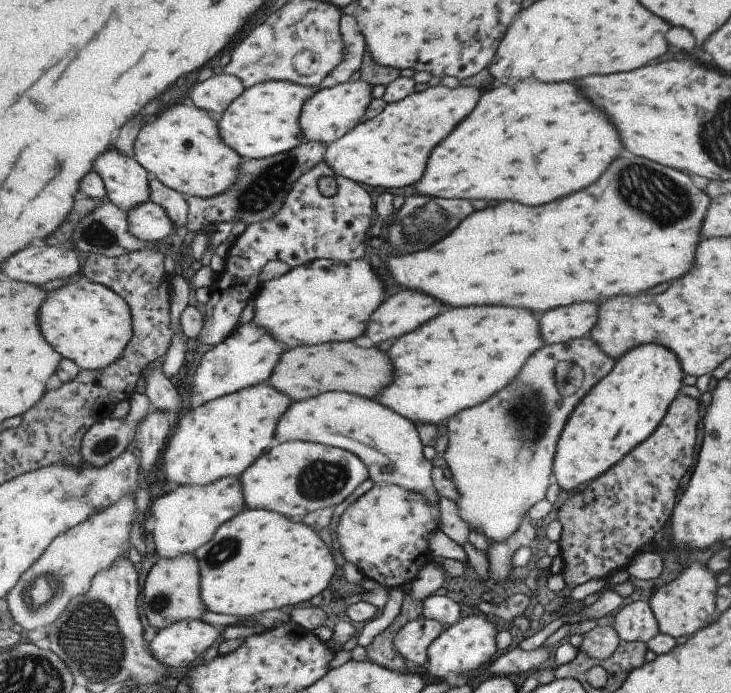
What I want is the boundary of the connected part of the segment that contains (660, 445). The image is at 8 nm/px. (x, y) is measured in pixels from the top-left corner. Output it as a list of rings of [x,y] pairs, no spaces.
[[[680,394],[663,422],[644,443],[587,484],[583,491],[570,496],[557,510],[554,516],[564,528],[559,556],[567,588],[589,580],[606,581],[617,566],[629,566],[629,558],[665,530],[677,504],[681,482],[695,462],[699,416],[697,399]]]

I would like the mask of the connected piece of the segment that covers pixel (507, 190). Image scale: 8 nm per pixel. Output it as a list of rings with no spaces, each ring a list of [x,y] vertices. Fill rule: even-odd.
[[[521,80],[521,84],[503,83],[487,91],[476,110],[433,151],[423,180],[416,184],[418,194],[487,202],[519,200],[539,206],[597,182],[623,148],[615,126],[607,120],[607,112],[597,110],[571,82],[545,84],[539,80]]]

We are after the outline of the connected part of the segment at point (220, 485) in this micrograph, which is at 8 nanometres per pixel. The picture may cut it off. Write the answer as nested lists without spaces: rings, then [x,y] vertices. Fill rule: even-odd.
[[[239,476],[221,478],[207,486],[180,485],[158,498],[149,509],[149,530],[154,537],[155,551],[163,558],[173,559],[192,554],[211,541],[216,532],[246,508],[243,484]]]

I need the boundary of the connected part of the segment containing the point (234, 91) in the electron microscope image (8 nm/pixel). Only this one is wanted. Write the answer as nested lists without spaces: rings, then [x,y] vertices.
[[[223,72],[195,84],[189,96],[201,110],[220,117],[246,90],[241,78]]]

